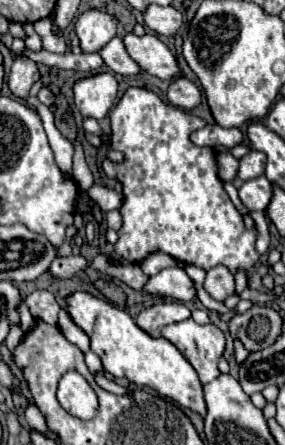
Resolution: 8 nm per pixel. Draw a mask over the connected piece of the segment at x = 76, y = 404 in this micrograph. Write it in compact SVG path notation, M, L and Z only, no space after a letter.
M66 372L62 376L58 400L66 412L72 412L80 420L92 420L98 412L98 396L78 372Z

